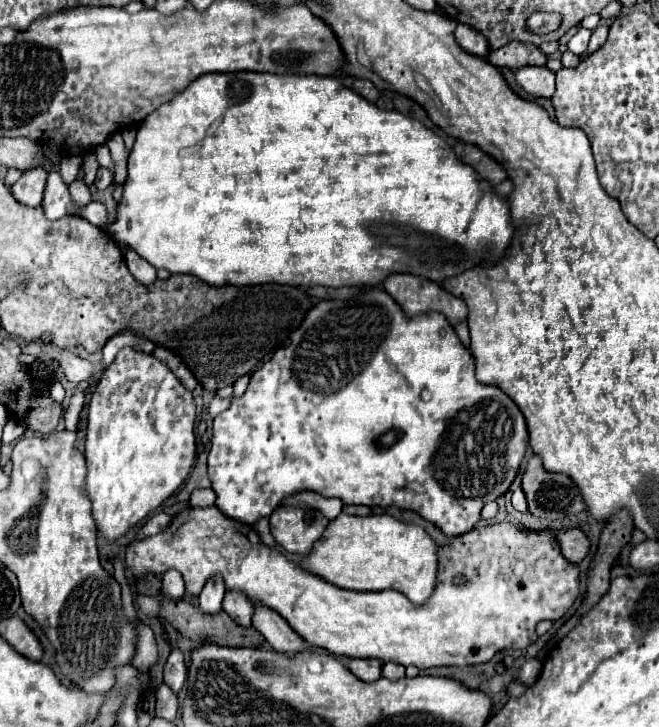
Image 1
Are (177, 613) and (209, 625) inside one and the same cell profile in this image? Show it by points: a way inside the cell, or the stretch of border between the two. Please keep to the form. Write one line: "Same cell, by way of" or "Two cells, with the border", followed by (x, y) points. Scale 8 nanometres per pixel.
Same cell, by way of (183, 627)

